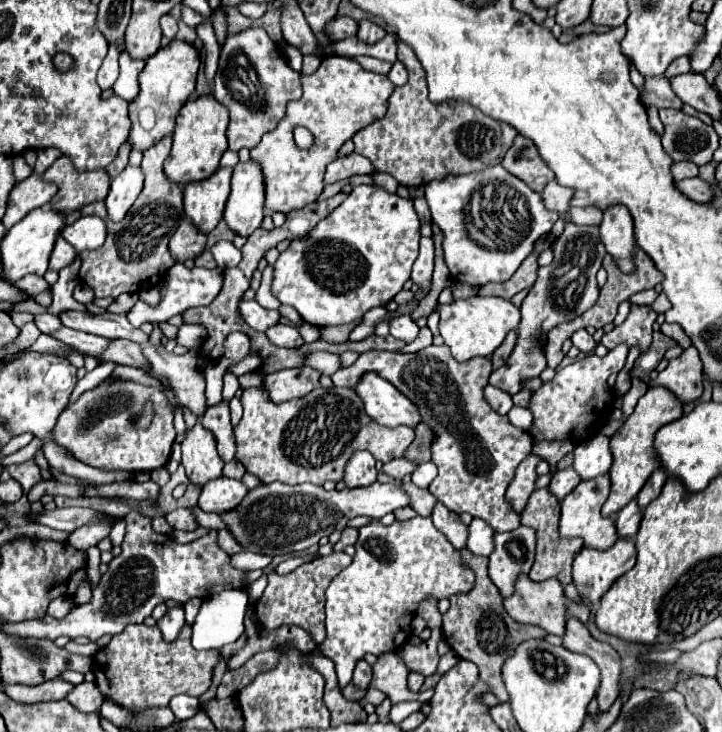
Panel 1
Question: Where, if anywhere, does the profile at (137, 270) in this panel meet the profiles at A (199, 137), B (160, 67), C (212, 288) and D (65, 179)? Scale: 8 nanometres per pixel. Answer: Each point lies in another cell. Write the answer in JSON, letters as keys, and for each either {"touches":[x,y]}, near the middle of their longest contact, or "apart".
{"A":{"touches":[164,164]},"B":{"touches":[157,141]},"C":{"touches":[168,270]},"D":{"touches":[91,202]}}

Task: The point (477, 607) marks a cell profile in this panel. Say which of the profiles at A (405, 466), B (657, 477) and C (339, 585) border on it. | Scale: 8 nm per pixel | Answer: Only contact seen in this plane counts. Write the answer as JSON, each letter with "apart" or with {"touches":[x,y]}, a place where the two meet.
{"A":"apart","B":"apart","C":{"touches":[471,570]}}

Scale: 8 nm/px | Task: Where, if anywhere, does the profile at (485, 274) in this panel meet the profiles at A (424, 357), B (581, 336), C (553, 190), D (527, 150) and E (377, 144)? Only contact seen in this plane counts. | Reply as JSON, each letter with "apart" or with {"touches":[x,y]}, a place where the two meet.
{"A":"apart","B":"apart","C":{"touches":[547,207]},"D":{"touches":[519,179]},"E":{"touches":[462,174]}}

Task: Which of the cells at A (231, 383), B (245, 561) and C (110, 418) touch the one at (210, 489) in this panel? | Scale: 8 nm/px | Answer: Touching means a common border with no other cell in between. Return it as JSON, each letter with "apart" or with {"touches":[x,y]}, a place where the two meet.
{"A":"apart","B":"apart","C":"apart"}

